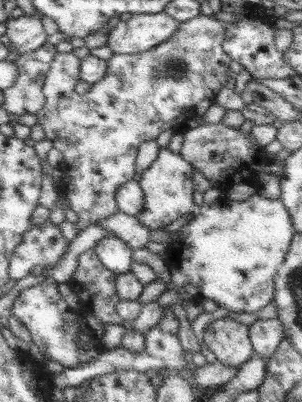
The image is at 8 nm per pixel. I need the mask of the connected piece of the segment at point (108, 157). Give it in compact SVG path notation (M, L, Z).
M207 16L190 19L163 44L141 53L114 54L108 60L105 78L91 85L83 94L76 93L80 78L78 57L58 54L57 65L47 73L43 89L47 103L35 116L36 124L42 127L46 135L45 139L50 140L63 154L61 185L71 209L79 215L79 222L76 223L79 230L86 229L88 225L98 225L101 219L118 213L118 191L128 180L132 180L132 175L136 172L135 157L140 142L155 140L160 132L169 128L184 131L183 125L195 116L194 105L203 99L215 99L215 95L226 83L231 61L221 49L223 33L222 22Z

